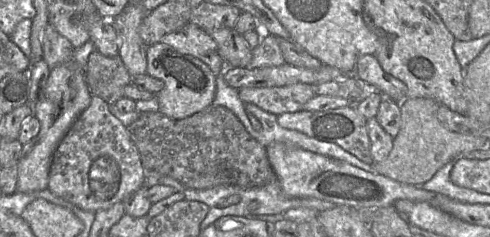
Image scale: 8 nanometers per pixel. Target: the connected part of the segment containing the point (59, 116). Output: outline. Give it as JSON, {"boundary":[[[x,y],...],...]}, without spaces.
{"boundary":[[[74,61],[50,70],[43,93],[33,108],[33,114],[40,122],[40,130],[34,138],[23,144],[17,163],[16,192],[32,193],[48,188],[53,154],[75,120],[88,108],[91,97],[85,73]]]}

